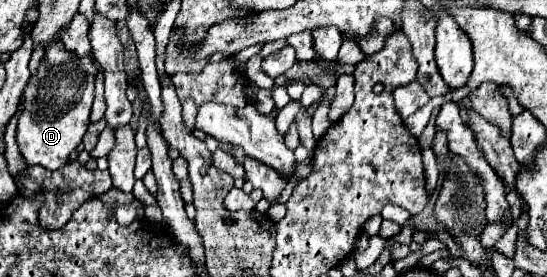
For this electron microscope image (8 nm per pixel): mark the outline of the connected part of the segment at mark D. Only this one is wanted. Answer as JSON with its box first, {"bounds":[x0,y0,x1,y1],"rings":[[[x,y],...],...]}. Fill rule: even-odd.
{"bounds":[16,41,98,171],"rings":[[[52,41],[22,93],[22,113],[18,115],[16,143],[26,165],[40,165],[56,171],[68,163],[68,155],[78,147],[90,123],[94,99],[94,79],[98,65],[92,57],[74,57],[62,41]]]}

